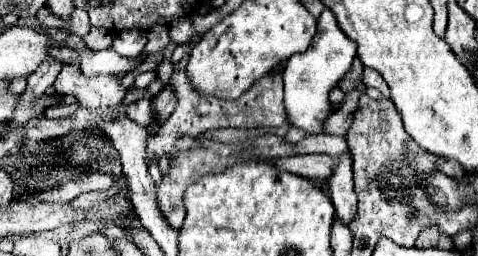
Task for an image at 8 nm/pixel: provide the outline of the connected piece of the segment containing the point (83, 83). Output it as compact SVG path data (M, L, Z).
M63 66L57 80L53 82L55 94L63 96L75 96L81 108L87 108L91 112L100 108L114 110L121 104L121 98L125 96L125 88L121 88L119 78L113 74L107 76L83 76L81 70L73 66Z

